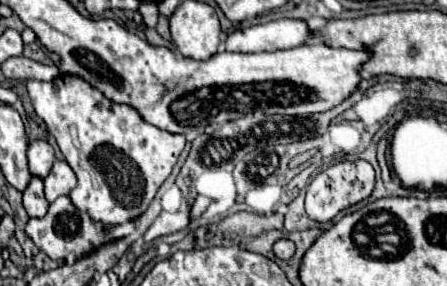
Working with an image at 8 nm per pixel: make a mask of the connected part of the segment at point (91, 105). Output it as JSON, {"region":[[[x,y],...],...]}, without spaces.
{"region":[[[61,74],[51,82],[29,80],[27,90],[29,90],[29,96],[31,96],[37,116],[41,116],[45,120],[45,124],[47,124],[49,132],[55,136],[67,164],[71,166],[71,170],[77,176],[77,186],[69,192],[71,204],[77,210],[87,212],[91,222],[101,224],[105,230],[143,216],[145,210],[149,208],[155,192],[169,178],[173,164],[177,162],[177,158],[187,142],[185,136],[171,134],[171,132],[159,130],[159,128],[143,122],[143,118],[131,106],[111,102],[109,98],[99,94],[99,90],[95,90],[93,86],[87,86],[87,82],[83,82],[81,78],[75,78],[69,74]]]}

